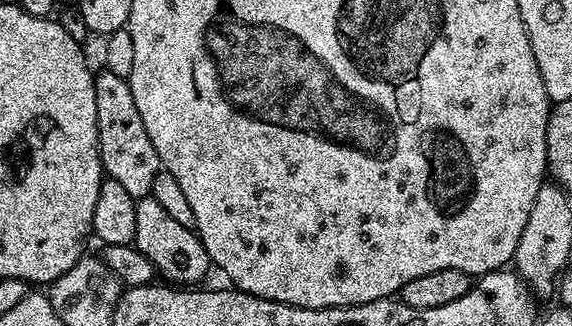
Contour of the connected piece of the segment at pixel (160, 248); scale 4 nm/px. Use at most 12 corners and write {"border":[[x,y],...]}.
{"border":[[153,196],[136,203],[133,245],[174,286],[211,271],[197,231]]}

